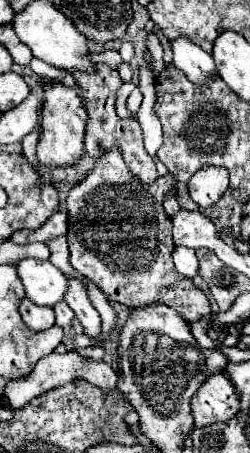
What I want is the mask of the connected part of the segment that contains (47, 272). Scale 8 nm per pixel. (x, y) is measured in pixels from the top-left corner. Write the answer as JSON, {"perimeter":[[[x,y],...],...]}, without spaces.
{"perimeter":[[[25,258],[17,264],[19,278],[25,282],[27,298],[37,306],[55,306],[67,292],[67,276],[51,262]]]}

